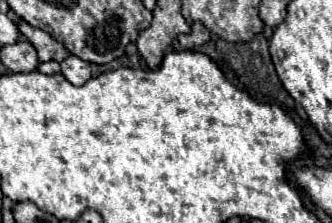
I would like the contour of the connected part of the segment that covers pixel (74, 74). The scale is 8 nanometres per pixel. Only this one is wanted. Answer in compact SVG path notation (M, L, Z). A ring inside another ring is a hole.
M67 56L63 62L61 62L61 74L75 86L81 86L85 84L89 78L91 78L91 64L77 58L77 56Z

